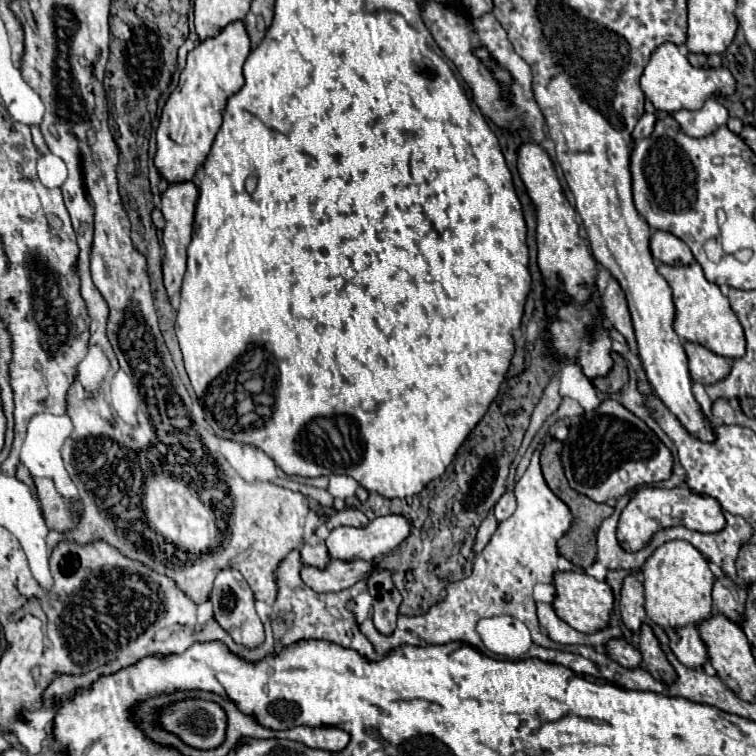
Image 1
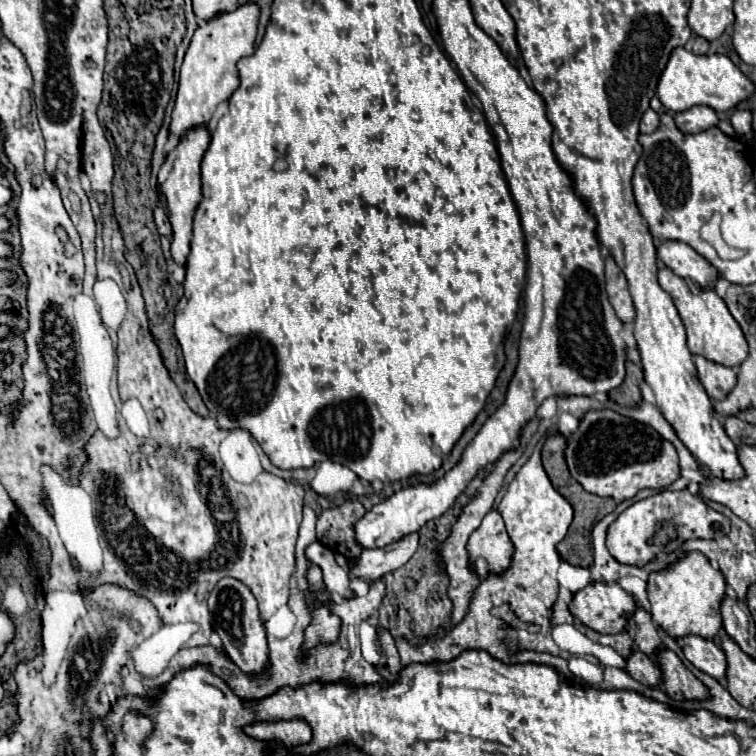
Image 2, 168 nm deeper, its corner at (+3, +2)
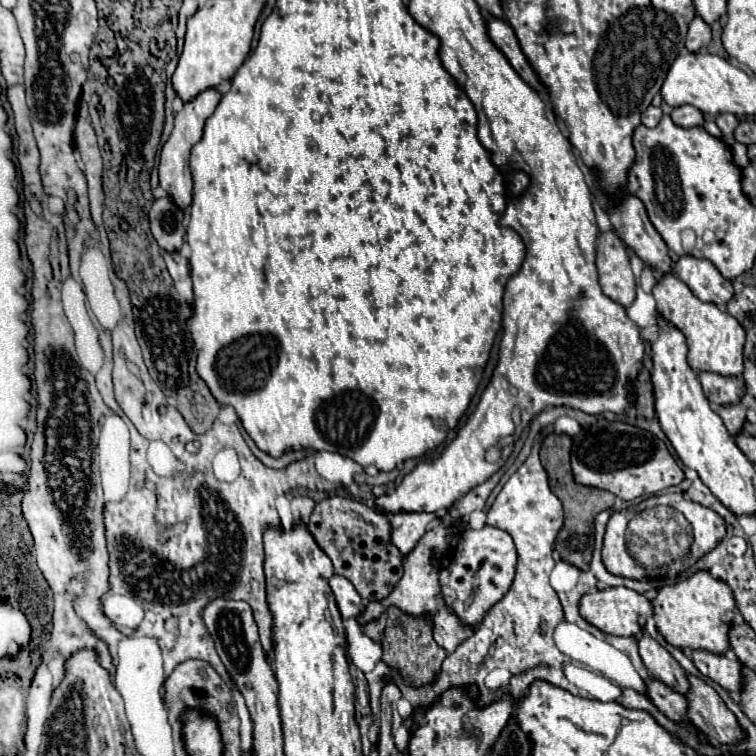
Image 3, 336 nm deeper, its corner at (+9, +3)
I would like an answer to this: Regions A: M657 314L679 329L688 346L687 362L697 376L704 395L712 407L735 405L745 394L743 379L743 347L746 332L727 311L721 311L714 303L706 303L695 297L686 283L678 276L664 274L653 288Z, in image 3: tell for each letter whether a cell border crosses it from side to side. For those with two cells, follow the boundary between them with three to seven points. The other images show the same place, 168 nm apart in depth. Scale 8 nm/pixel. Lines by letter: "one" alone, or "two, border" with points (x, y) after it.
A: two, border (697, 372), (709, 371), (726, 376), (742, 376)

